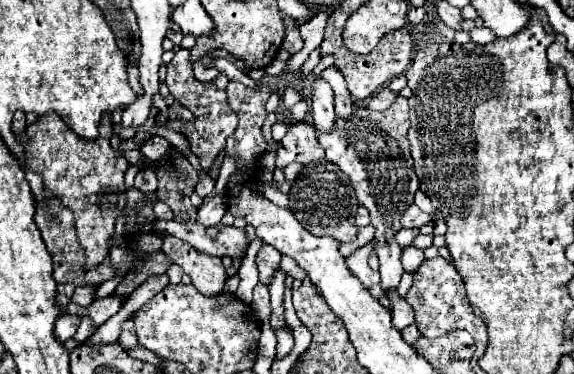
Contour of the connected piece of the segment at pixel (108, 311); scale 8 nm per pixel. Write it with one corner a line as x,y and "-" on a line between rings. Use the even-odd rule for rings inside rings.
106,296
106,298
94,300
94,302
88,306
88,314
90,314
92,322
94,322
96,326
104,324
108,318
112,318
112,316
120,310
120,306
124,304
124,300
126,300
124,296

